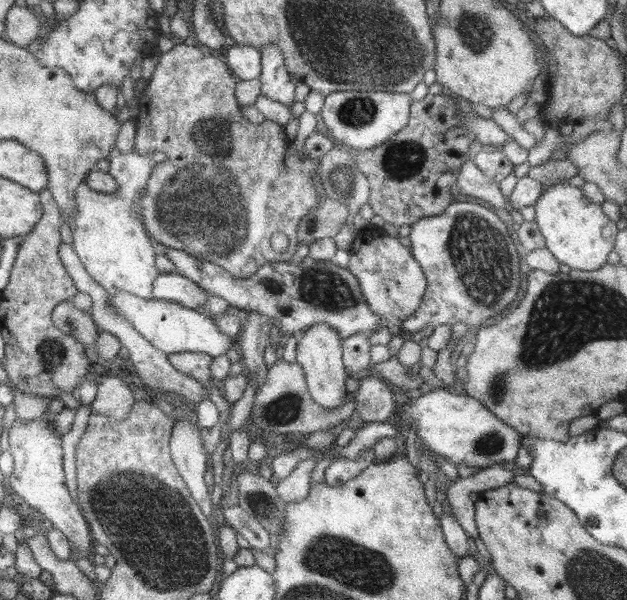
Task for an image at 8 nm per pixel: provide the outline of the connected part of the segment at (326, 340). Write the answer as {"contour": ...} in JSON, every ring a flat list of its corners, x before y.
{"contour":[[320,323,311,325,303,331,303,337,298,341,295,361,304,370,307,388,312,399,323,408,335,408,343,405,343,397,346,396,347,371,343,362,343,347,338,332,330,327,330,324]]}

